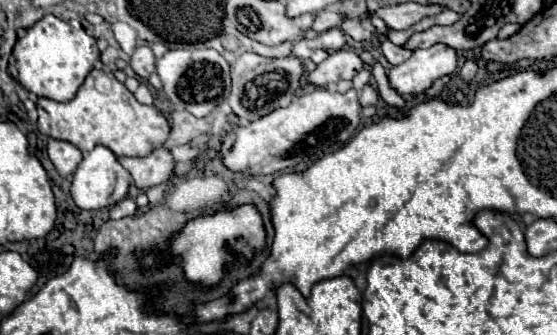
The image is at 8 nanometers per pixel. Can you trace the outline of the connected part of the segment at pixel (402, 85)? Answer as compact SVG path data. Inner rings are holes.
M435 44L427 50L415 50L409 60L393 66L387 74L389 86L403 94L423 94L437 78L453 74L457 68L455 50Z

